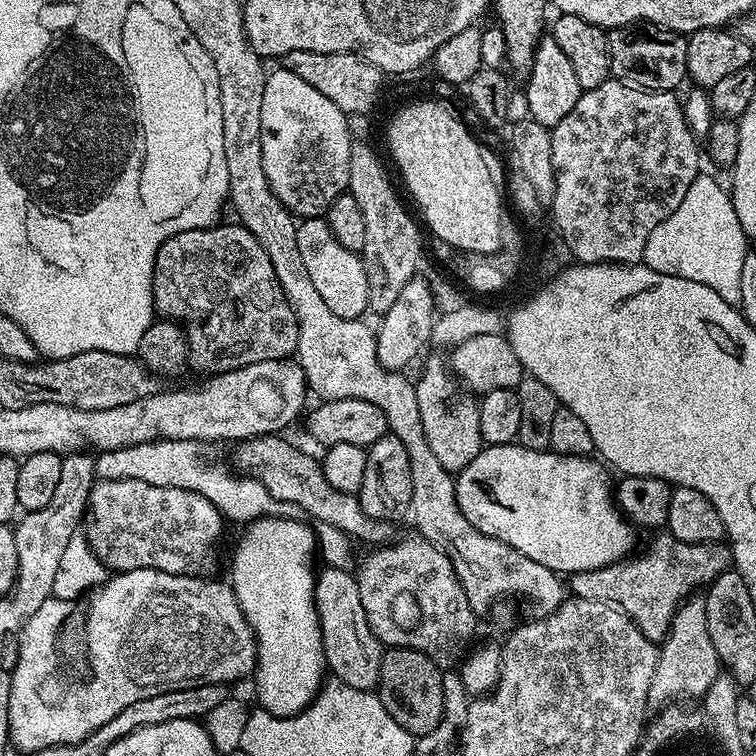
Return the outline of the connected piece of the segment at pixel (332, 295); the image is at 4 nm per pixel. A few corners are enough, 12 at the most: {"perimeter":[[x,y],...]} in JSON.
{"perimeter":[[301,219],[306,274],[338,318],[369,311],[361,253],[346,250],[327,219]]}

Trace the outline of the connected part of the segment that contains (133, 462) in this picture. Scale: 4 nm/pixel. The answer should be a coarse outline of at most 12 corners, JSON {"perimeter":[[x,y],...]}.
{"perimeter":[[197,440],[97,455],[96,475],[202,494],[227,521],[304,520]]}

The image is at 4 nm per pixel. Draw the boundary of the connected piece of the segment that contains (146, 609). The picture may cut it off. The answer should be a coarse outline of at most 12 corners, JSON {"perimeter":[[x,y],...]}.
{"perimeter":[[117,572],[108,650],[12,672],[8,739],[82,742],[142,698],[256,671],[231,583]]}

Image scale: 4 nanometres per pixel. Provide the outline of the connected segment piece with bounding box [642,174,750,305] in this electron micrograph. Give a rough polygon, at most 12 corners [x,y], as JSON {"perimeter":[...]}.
{"perimeter":[[712,176],[650,234],[642,263],[742,298],[748,237]]}

